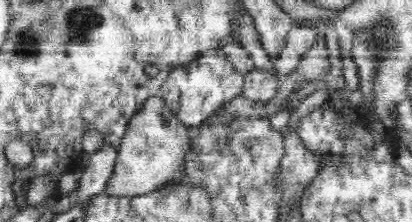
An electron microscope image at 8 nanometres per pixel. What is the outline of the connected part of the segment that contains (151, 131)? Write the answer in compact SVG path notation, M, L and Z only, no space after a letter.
M152 96L134 116L124 131L120 148L117 149L117 160L112 177L108 179L104 192L110 196L133 197L154 192L168 182L180 182L186 168L185 156L190 150L189 126L182 123L170 111L162 96Z

